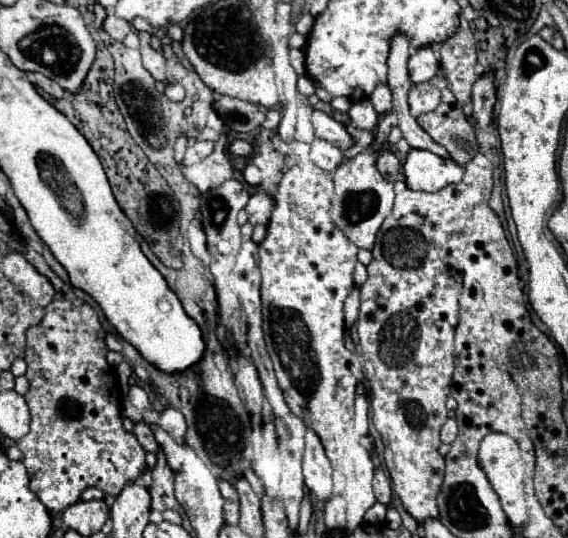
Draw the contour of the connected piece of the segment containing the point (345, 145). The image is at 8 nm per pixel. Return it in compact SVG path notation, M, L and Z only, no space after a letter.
M313 111L313 127L317 137L337 145L341 151L349 149L355 145L355 139L349 135L349 131L343 127L343 123L335 121L331 115L323 113L323 111Z

